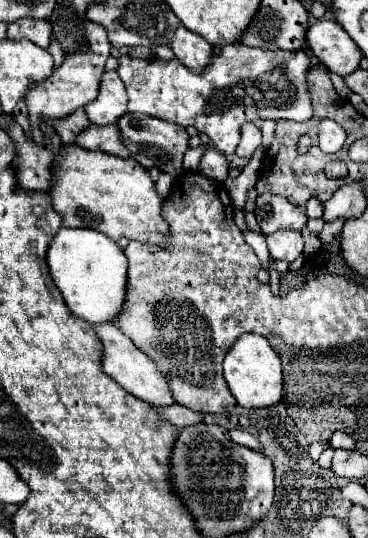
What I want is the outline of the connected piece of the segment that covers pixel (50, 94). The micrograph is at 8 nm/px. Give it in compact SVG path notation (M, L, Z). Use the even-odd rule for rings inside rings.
M95 22L85 24L85 34L87 34L87 42L89 42L89 52L73 54L73 56L65 58L63 64L59 68L55 68L55 72L49 76L49 80L45 80L45 84L35 86L33 90L29 90L25 102L29 106L31 122L33 122L33 118L37 122L67 118L77 108L83 108L83 106L87 106L89 102L93 102L97 98L103 68L105 68L105 62L109 58L109 48L111 46L109 46L105 30L101 26L97 26Z

